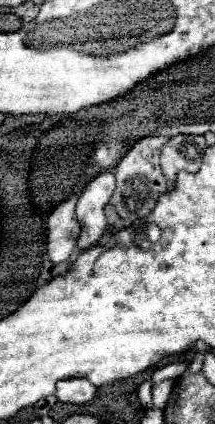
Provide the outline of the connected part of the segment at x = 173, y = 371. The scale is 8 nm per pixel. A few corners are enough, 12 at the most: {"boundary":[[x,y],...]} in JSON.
{"boundary":[[173,361],[155,369],[152,385],[179,378],[189,361]]}

